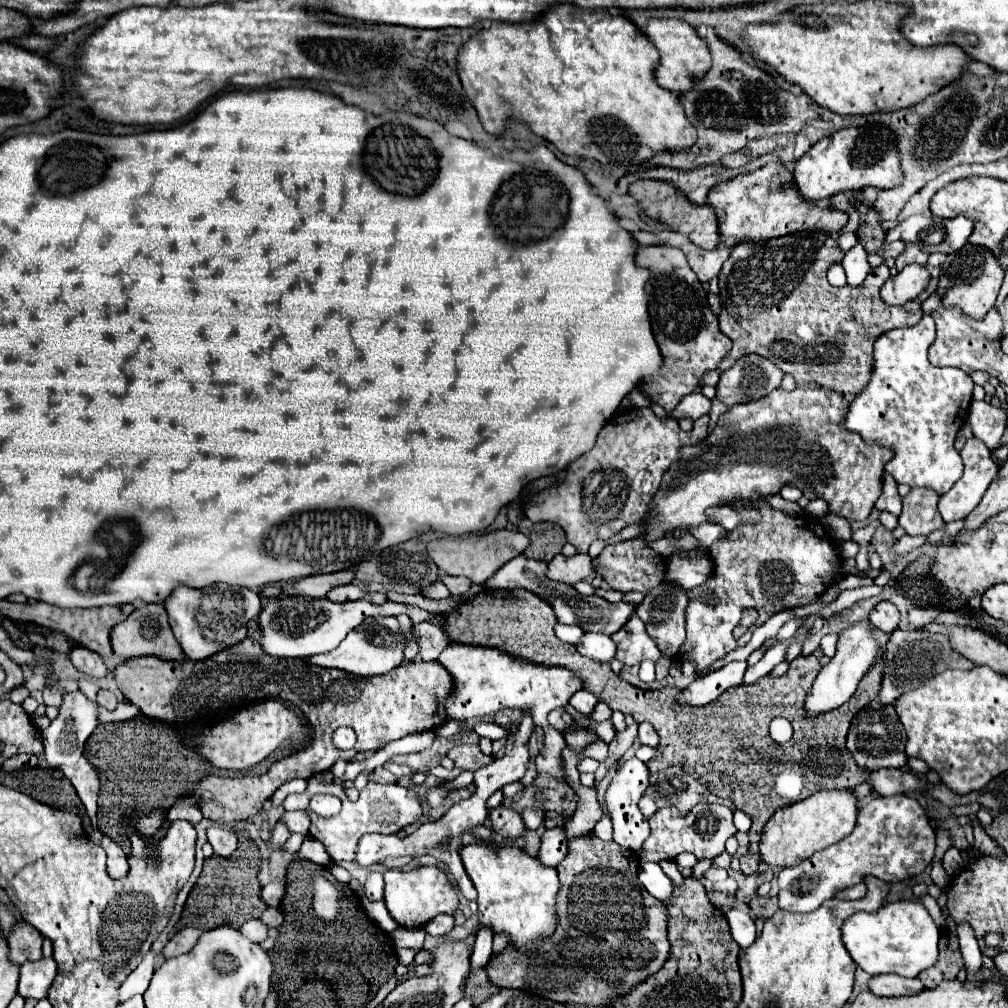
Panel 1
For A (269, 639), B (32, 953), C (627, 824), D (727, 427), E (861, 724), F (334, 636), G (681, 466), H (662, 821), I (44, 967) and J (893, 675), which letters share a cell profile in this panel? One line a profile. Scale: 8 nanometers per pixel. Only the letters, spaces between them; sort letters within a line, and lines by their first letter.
A F
B
C
D G
E
H
I
J

